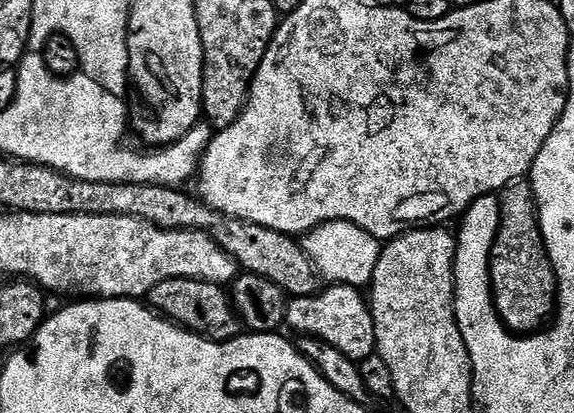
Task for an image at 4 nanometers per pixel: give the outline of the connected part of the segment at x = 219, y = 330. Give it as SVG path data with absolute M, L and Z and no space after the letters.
M165 279L165 283L157 283L153 291L149 294L150 308L158 311L162 316L172 320L176 325L183 326L193 333L198 333L204 337L210 337L213 341L232 341L244 332L245 326L235 307L231 303L228 290L222 285L214 285L208 281L198 281L197 279Z

